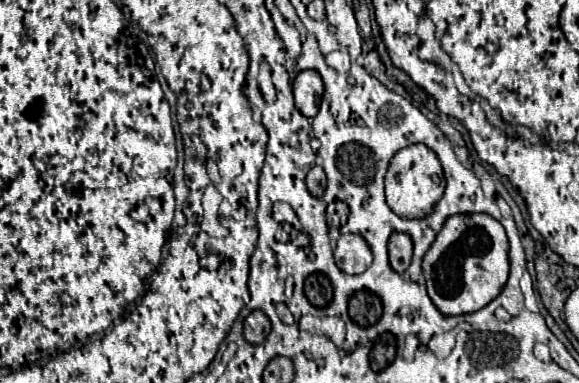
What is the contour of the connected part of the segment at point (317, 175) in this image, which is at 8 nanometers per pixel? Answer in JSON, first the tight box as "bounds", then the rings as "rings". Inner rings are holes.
{"bounds":[306,165,326,195],"rings":[[[314,165],[306,177],[306,185],[308,185],[308,191],[312,195],[322,195],[324,189],[326,189],[326,173],[320,165]]]}

